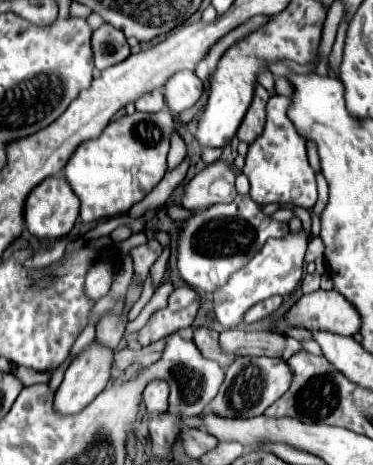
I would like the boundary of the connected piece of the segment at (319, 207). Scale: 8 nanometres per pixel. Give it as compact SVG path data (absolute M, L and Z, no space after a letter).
M322 174L316 176L316 182L318 182L318 202L312 208L312 212L314 212L314 216L320 216L322 210L326 208L326 204L328 204L328 182L326 182L326 178Z

